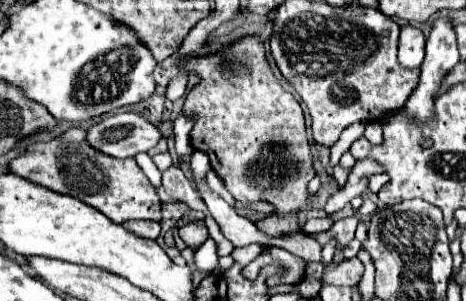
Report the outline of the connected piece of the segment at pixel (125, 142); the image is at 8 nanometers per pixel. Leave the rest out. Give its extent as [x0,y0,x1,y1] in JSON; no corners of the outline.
[87,114,161,158]

